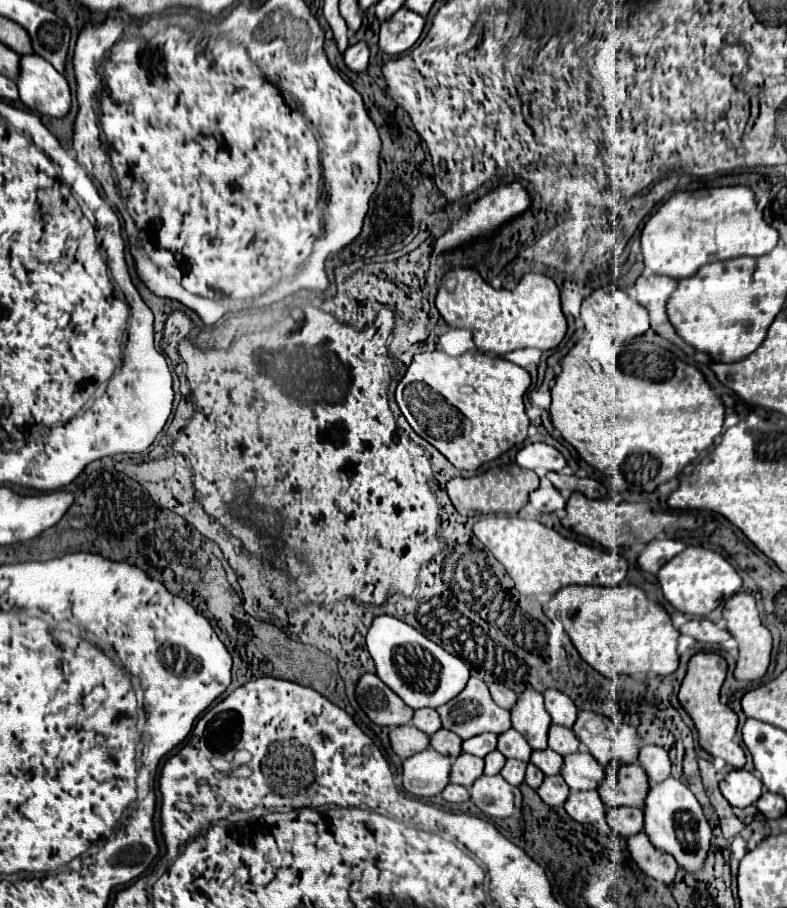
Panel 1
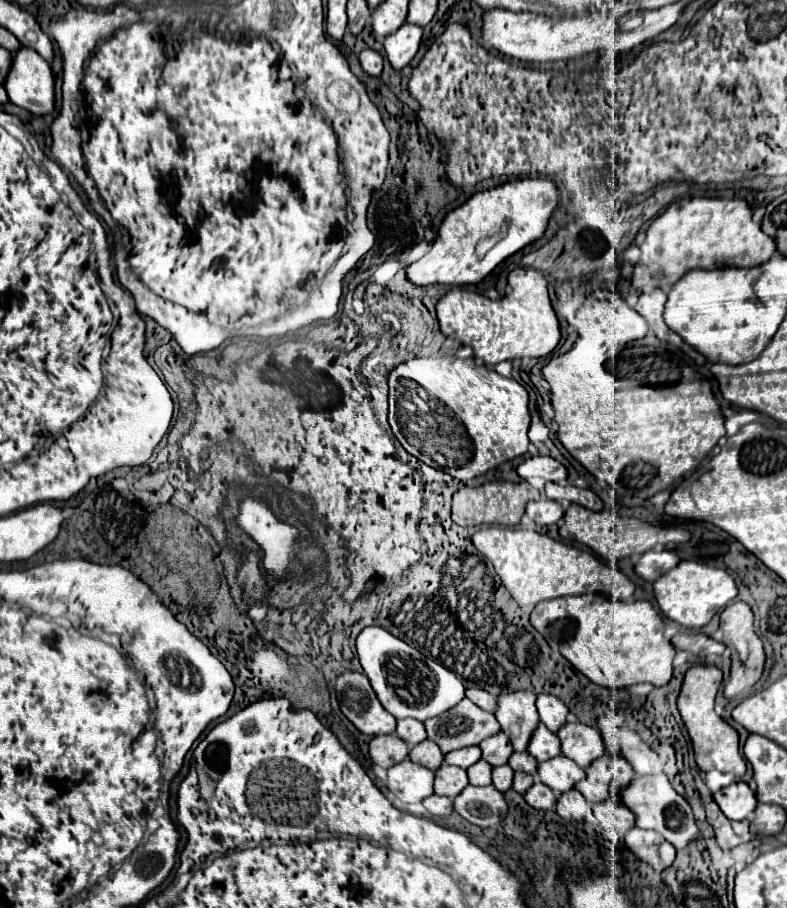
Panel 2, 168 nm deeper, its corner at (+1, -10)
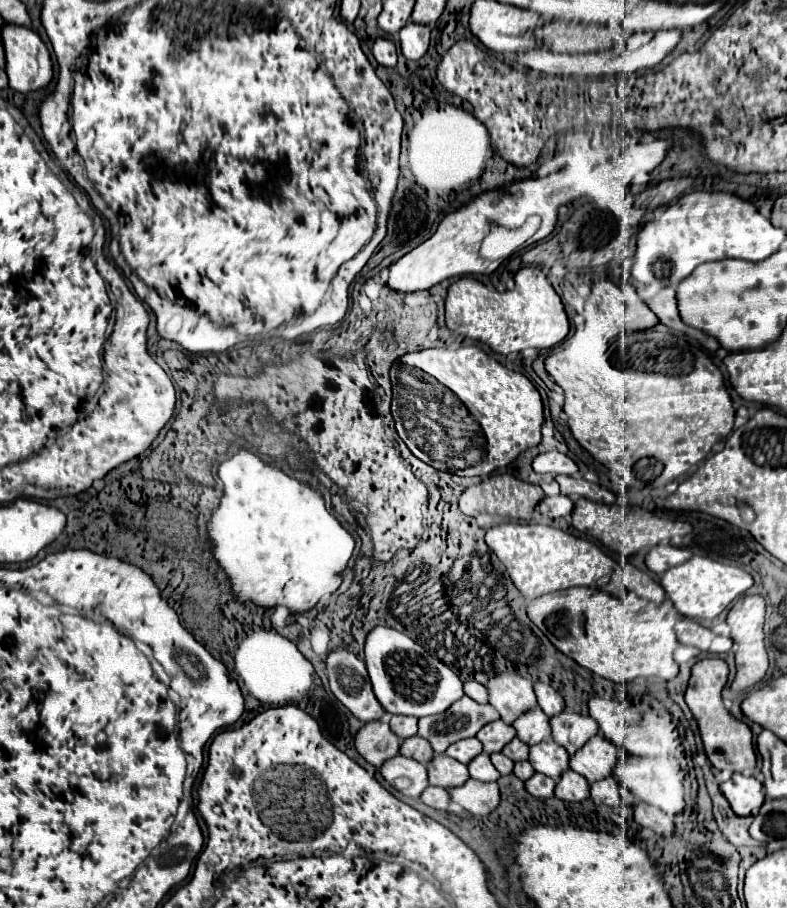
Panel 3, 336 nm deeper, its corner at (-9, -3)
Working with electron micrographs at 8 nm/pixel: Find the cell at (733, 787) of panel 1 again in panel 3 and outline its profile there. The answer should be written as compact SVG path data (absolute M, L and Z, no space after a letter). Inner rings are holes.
M734 774L728 782L720 784L720 790L738 816L750 816L750 812L754 808L760 808L764 802L762 784L756 778L742 774Z

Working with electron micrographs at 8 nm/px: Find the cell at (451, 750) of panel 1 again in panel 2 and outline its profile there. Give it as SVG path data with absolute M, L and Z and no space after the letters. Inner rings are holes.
M426 739L410 749L410 759L428 769L438 769L444 763L444 753L438 749L438 745L434 741Z

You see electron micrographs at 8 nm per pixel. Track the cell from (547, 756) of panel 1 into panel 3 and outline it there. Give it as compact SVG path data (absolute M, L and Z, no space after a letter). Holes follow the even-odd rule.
M514 738L508 746L504 746L502 748L502 752L510 758L510 760L526 760L526 756L528 756L528 746L524 744L524 742L520 742L518 738Z

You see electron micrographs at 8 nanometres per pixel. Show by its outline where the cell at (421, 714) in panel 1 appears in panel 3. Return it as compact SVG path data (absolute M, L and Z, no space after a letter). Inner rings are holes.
M392 716L390 718L390 728L400 740L406 740L406 738L416 734L418 720L412 718L412 716Z

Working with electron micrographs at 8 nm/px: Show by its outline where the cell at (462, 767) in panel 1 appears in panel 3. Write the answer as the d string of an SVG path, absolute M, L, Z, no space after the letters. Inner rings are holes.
M444 754L434 756L426 768L428 768L428 782L432 786L452 788L452 786L460 786L468 780L468 768Z

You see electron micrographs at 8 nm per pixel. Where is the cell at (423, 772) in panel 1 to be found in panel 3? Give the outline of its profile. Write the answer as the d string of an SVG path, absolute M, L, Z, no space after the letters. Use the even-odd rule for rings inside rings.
M400 754L386 760L378 768L378 772L392 788L396 788L398 792L402 792L404 796L410 796L410 798L418 798L422 794L422 790L428 786L426 766L416 760L404 758Z

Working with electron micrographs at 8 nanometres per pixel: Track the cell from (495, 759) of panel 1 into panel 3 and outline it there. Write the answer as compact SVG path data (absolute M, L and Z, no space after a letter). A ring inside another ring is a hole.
M486 752L478 754L474 760L468 762L468 774L470 774L470 778L484 780L484 782L492 782L492 780L500 778L500 774L492 766L492 762L488 762L488 754Z

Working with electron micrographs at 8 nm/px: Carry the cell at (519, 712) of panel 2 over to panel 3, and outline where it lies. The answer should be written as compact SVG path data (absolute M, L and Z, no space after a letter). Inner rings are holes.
M496 674L484 686L488 688L488 702L498 710L506 724L512 724L512 718L518 718L518 714L524 714L524 710L532 710L536 706L532 680L518 674Z

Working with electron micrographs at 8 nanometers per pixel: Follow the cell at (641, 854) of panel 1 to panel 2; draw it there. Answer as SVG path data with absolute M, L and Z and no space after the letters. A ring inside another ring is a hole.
M634 827L626 833L624 843L640 861L648 863L656 873L662 873L674 863L676 849L666 839L662 839L660 833Z

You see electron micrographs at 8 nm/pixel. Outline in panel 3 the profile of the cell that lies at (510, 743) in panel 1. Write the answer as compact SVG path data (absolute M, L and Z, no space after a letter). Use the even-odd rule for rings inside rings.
M494 720L494 722L486 724L486 726L482 726L480 732L476 734L476 738L484 744L484 750L488 754L500 752L502 746L506 746L514 736L516 736L516 732L512 730L512 726L504 724L502 720Z

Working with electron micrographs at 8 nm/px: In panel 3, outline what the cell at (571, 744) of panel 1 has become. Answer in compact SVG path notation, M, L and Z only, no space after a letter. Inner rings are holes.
M532 708L524 714L520 714L512 722L512 726L516 730L516 738L520 738L528 746L542 742L544 738L550 736L548 734L548 716L540 708Z

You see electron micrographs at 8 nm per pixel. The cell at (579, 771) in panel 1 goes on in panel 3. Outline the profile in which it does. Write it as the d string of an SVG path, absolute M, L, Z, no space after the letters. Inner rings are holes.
M550 738L530 746L528 754L528 762L532 764L532 768L550 778L558 778L560 770L568 768L568 758L568 752L562 746L556 746L556 742L552 742Z

